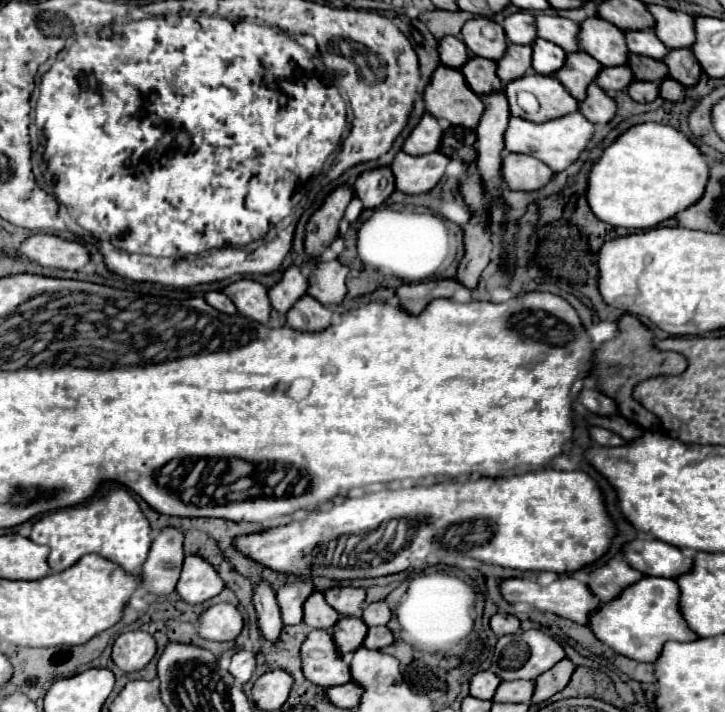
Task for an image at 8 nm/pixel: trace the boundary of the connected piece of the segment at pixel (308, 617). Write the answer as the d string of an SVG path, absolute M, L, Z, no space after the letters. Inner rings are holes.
M314 591L304 603L304 621L316 629L328 629L336 625L338 617L340 615L326 603L324 593L320 591Z

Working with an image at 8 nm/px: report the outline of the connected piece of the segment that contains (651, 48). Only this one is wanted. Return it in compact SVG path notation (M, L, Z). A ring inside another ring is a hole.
M626 33L626 41L628 49L636 55L664 61L664 57L670 53L668 47L654 33Z

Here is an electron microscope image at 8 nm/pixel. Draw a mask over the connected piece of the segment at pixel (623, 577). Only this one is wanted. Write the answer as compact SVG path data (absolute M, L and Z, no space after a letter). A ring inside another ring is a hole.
M610 559L608 565L590 573L588 585L600 603L610 603L626 585L630 587L638 579L644 579L644 573L632 569L624 559Z

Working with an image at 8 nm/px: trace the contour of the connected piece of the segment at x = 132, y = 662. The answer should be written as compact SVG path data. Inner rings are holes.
M146 631L122 633L112 647L112 661L124 671L144 669L156 655L156 641Z

